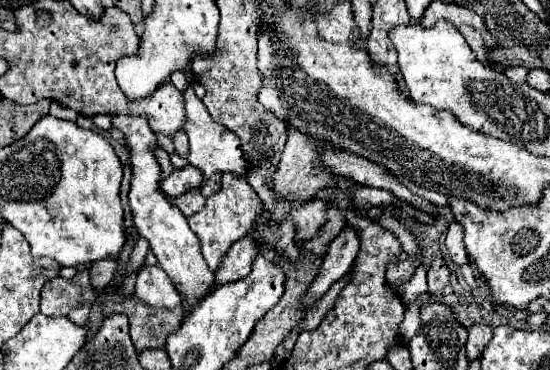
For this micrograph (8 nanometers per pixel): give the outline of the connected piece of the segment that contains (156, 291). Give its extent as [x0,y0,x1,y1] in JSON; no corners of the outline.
[136,265,182,309]

